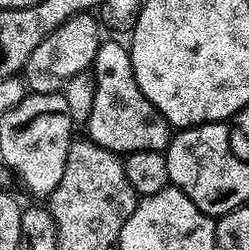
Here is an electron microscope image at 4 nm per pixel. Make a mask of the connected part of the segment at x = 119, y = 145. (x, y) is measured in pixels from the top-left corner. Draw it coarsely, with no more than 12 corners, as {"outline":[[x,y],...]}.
{"outline":[[105,39],[87,139],[164,152],[174,129],[142,94],[132,54]]}

